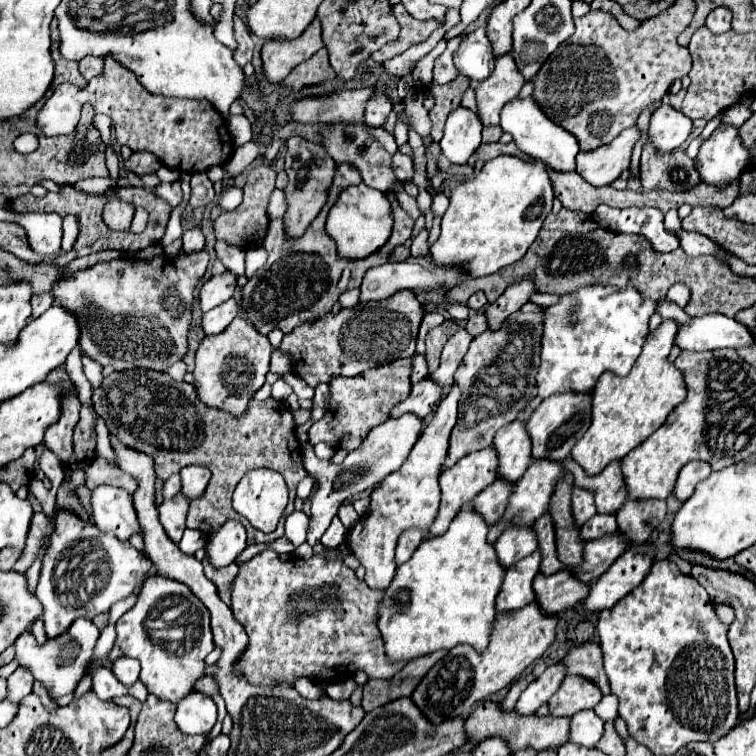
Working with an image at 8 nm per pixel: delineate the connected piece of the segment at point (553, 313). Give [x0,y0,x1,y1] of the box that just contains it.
[536,285,656,399]

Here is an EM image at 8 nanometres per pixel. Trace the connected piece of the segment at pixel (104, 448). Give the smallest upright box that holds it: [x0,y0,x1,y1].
[95,418,116,465]

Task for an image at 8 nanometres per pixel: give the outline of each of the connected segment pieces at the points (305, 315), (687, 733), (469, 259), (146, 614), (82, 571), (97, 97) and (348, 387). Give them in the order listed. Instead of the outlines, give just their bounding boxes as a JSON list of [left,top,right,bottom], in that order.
[[240,163,414,335],[598,559,738,755],[430,155,552,279],[116,575,214,703],[36,511,150,639],[86,57,232,173],[308,359,412,452]]

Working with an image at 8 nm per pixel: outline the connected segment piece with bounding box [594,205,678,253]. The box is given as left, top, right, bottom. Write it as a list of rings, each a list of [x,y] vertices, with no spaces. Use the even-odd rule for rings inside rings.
[[[600,205],[594,213],[594,219],[600,227],[620,231],[620,233],[636,233],[646,237],[656,251],[674,251],[678,249],[678,239],[664,231],[664,213],[656,207],[628,207],[616,209],[608,205]]]

